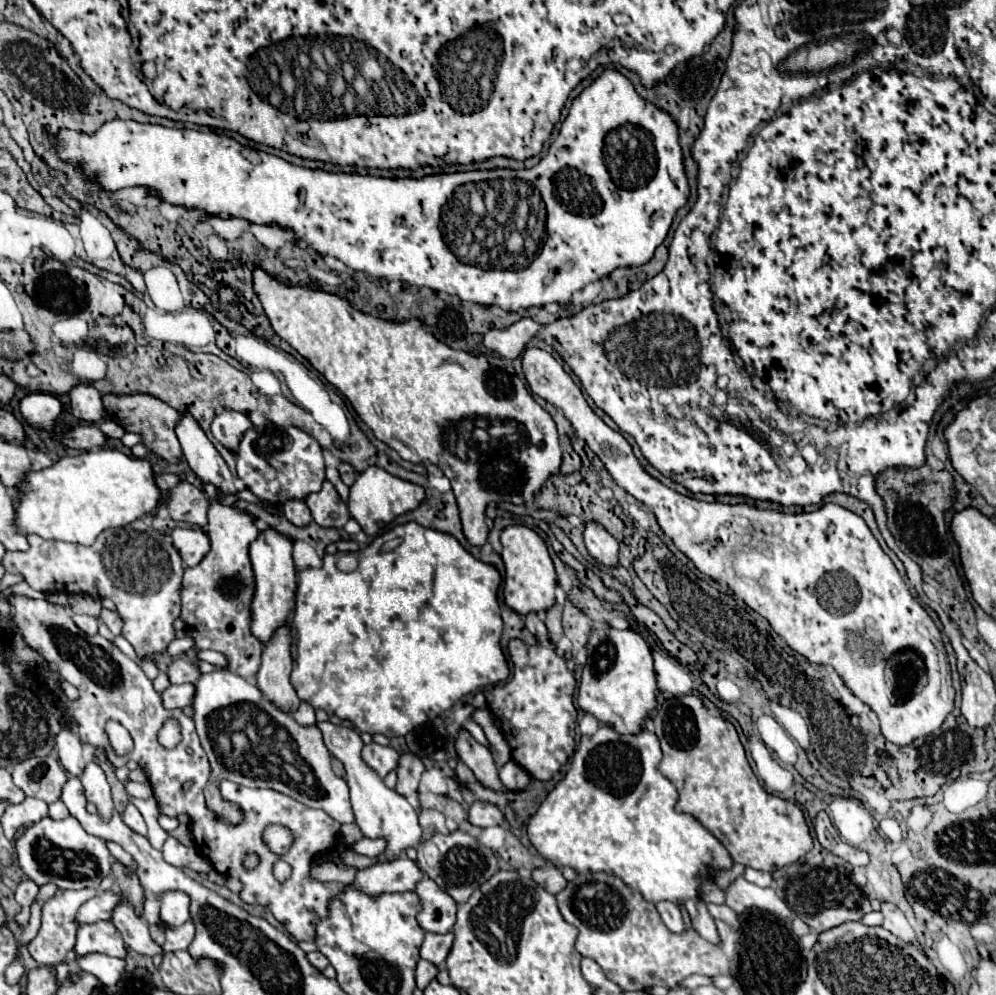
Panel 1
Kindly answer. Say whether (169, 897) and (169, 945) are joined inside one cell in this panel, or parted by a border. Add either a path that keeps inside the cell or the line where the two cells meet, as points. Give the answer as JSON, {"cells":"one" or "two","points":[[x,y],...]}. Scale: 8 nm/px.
{"cells":"two","points":[[166,927],[170,927],[173,929],[179,928],[180,926],[183,926],[187,921],[190,920]]}

